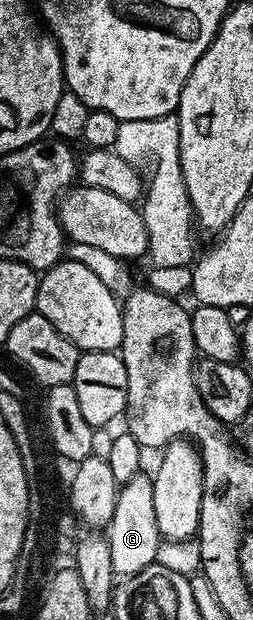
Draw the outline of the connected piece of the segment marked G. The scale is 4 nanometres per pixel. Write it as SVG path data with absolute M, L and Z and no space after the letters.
M141 473L120 487L114 517L106 524L106 538L110 545L110 557L117 577L142 573L156 562L158 545L162 541L158 521L154 517L154 489L152 480Z

